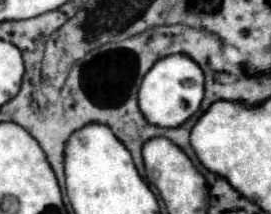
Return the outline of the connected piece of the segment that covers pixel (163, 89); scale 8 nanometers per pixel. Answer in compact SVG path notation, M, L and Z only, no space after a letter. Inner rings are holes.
M172 54L162 60L158 60L152 70L144 76L142 86L138 90L138 106L144 118L154 126L182 126L198 108L204 98L204 74L200 66L184 56L184 54Z

